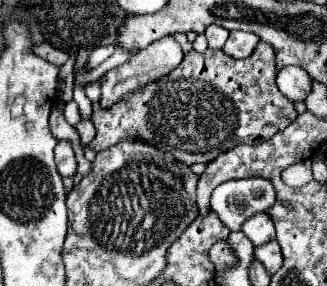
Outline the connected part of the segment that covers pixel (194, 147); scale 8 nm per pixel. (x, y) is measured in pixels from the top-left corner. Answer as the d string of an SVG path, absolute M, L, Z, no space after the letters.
M258 43L256 51L248 59L228 57L224 51L206 49L204 53L188 51L178 69L162 77L160 81L146 85L140 93L130 93L124 101L112 105L110 109L102 109L100 103L92 105L92 123L96 127L96 137L88 143L90 149L104 151L124 137L140 137L158 149L170 151L184 165L194 163L210 163L220 153L246 143L256 145L278 131L286 129L298 117L296 107L276 89L276 69L274 69L274 53L268 43Z

